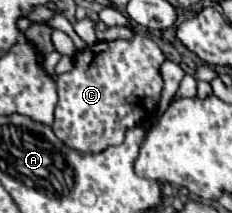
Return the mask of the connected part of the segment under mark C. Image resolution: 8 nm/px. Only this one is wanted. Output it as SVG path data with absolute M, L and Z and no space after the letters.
M135 33L129 41L99 41L83 51L75 53L75 67L73 71L61 75L57 79L59 89L59 103L55 107L55 123L53 133L69 147L81 153L89 151L103 151L109 145L121 143L125 139L125 131L133 127L133 123L143 123L151 117L159 103L163 79L159 75L159 65L165 61L161 49L147 37Z

